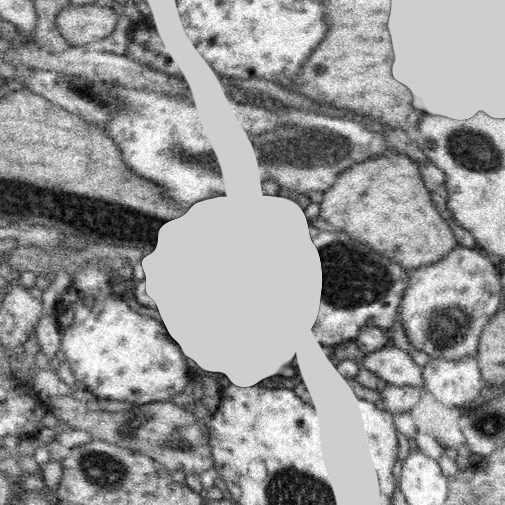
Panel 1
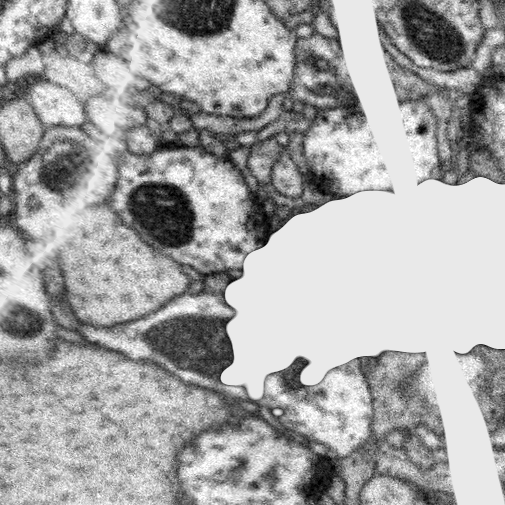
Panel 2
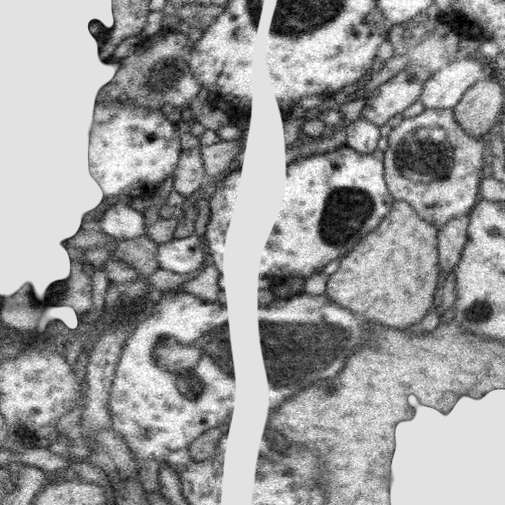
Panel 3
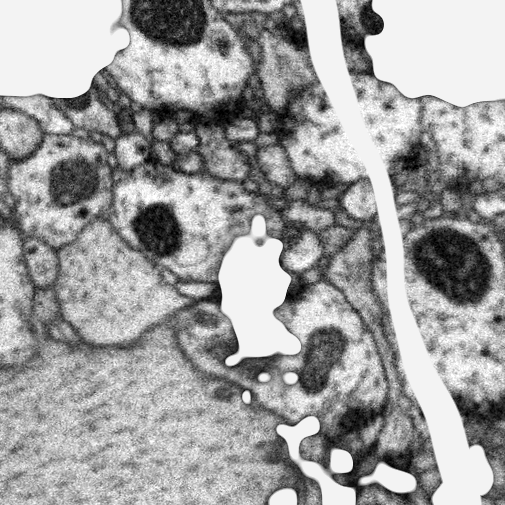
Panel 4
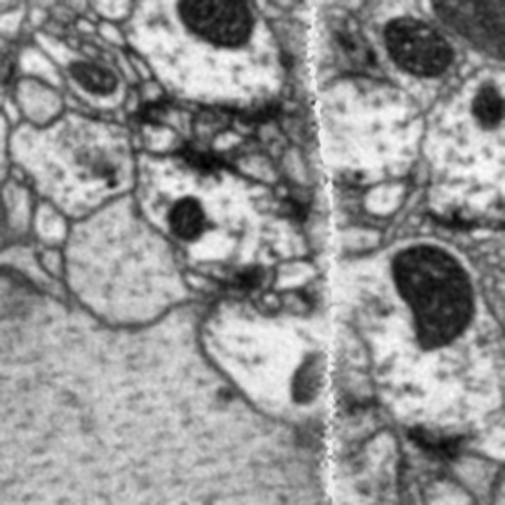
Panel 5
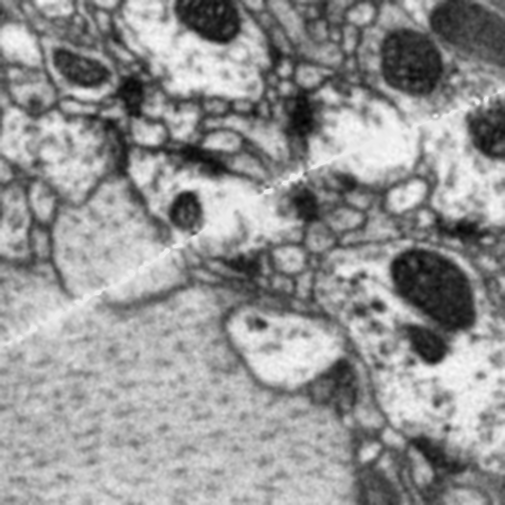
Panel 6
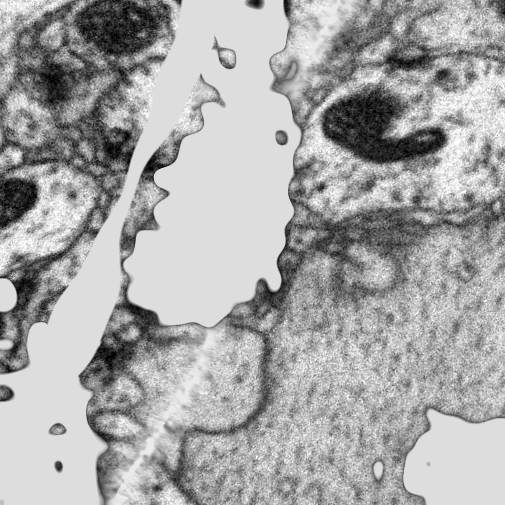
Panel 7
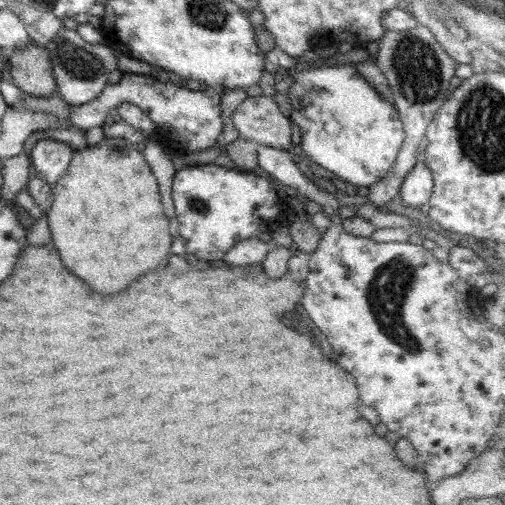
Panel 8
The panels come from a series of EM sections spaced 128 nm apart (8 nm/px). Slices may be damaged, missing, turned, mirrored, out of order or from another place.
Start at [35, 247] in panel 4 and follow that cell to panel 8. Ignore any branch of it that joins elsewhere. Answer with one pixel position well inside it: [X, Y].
[51, 158]

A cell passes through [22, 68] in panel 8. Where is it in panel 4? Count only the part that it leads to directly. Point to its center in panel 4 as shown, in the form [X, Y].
[18, 135]

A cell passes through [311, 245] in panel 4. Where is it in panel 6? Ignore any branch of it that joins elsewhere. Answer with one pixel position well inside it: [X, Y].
[290, 259]

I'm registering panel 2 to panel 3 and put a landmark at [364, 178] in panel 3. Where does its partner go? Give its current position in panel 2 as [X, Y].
[144, 175]

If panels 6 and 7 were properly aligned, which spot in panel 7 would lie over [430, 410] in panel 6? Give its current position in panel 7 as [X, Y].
[493, 161]

